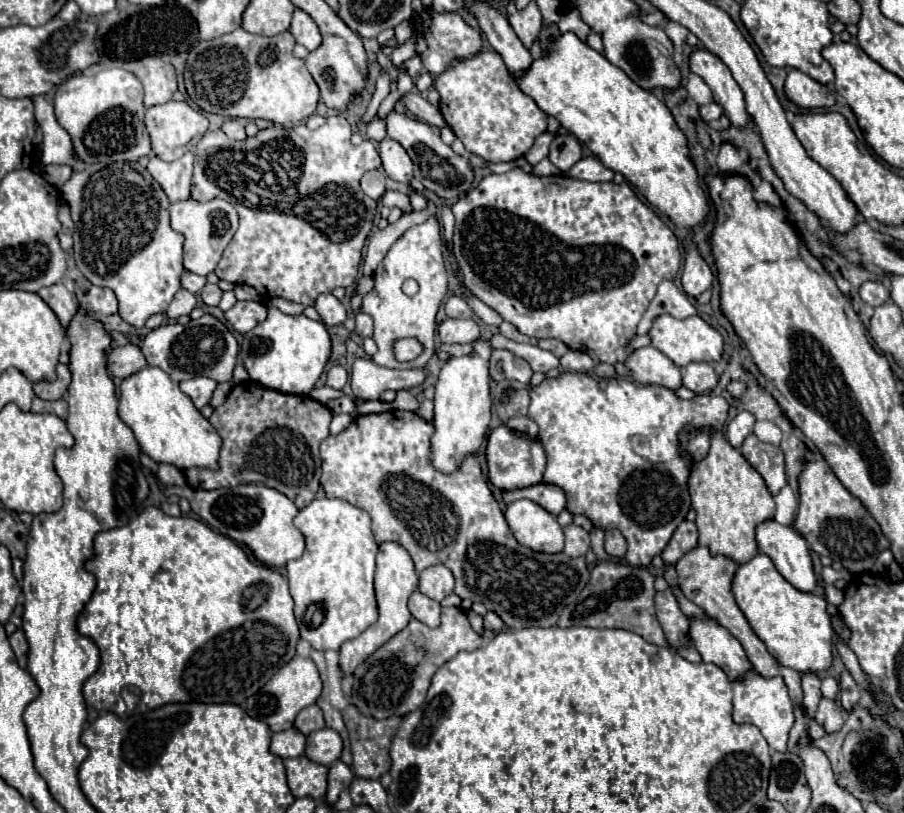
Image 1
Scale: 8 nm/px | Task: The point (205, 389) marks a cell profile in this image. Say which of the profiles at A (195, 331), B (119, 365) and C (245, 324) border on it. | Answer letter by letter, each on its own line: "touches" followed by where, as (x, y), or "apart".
A: touches (200, 375)
B: apart
C: apart

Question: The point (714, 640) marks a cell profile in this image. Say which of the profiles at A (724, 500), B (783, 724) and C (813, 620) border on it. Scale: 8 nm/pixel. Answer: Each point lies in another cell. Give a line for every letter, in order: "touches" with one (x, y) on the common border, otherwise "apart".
A: apart
B: touches (742, 676)
C: apart

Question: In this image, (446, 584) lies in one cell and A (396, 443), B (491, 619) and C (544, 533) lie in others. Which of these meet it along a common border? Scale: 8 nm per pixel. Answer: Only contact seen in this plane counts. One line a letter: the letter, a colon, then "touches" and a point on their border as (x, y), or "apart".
A: touches (443, 566)
B: apart
C: apart

